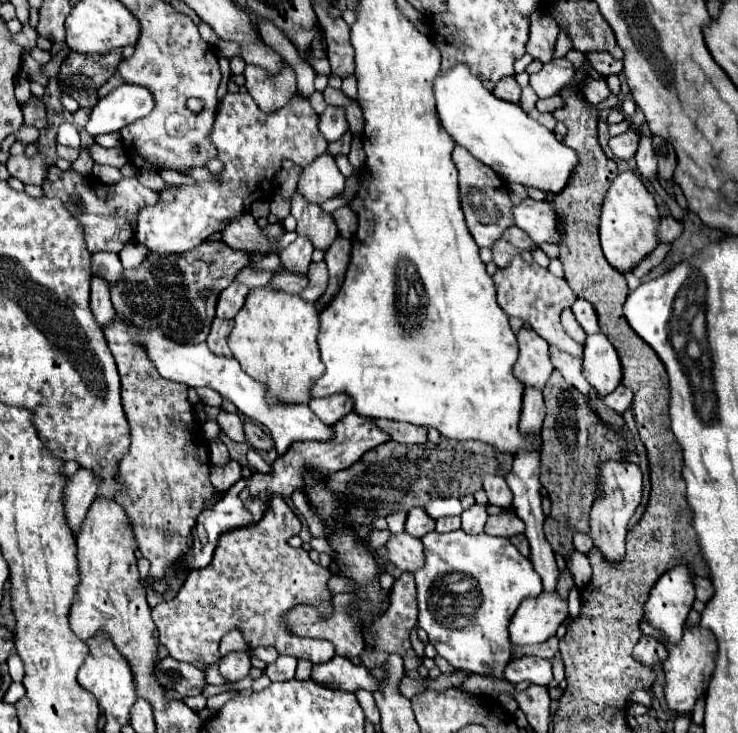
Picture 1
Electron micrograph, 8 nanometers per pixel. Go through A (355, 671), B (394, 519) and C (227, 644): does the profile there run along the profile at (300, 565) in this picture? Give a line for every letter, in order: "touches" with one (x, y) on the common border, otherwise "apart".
A: touches (325, 661)
B: apart
C: touches (226, 633)

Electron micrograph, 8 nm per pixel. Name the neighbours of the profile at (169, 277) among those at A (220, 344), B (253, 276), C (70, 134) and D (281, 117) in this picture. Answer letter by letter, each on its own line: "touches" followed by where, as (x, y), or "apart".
A: touches (209, 329)
B: touches (239, 271)
C: apart
D: touches (175, 253)

